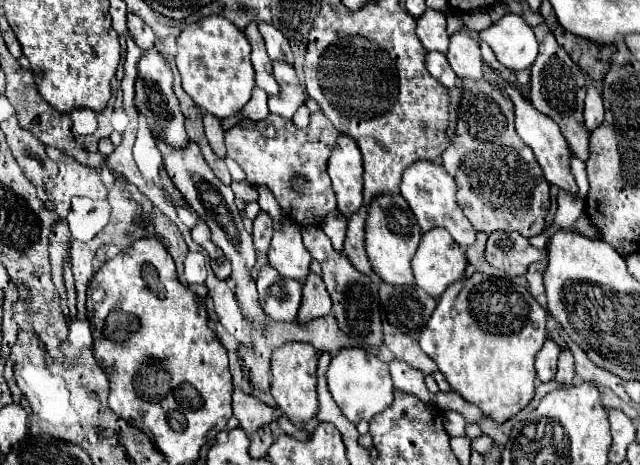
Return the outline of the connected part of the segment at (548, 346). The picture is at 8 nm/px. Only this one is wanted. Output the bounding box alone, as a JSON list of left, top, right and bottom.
[536,340,560,382]

